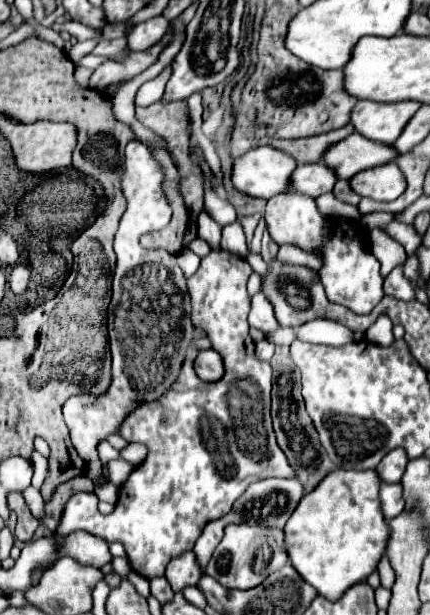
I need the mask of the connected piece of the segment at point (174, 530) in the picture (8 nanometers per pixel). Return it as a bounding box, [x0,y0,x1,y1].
[57,249,295,579]

